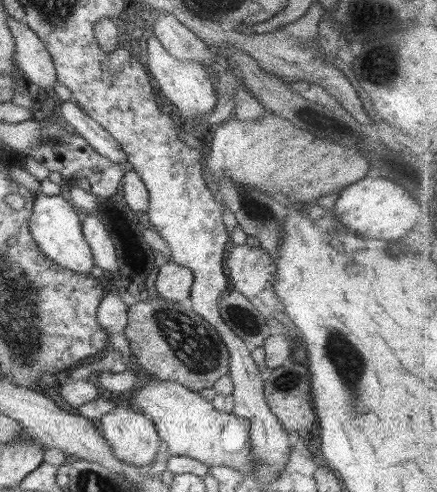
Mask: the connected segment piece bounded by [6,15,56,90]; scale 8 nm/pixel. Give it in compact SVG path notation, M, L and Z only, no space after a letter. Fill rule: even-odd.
M7 15L6 23L15 43L15 66L20 72L23 81L49 90L50 86L54 86L56 82L56 72L47 49L43 46L39 38L37 38L37 35L24 22L17 22L14 18Z

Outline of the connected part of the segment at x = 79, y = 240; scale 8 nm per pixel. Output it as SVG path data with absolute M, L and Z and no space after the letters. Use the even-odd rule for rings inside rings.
M37 193L28 220L28 229L41 254L51 262L75 274L88 274L93 268L92 254L83 238L77 212L64 194L47 196Z

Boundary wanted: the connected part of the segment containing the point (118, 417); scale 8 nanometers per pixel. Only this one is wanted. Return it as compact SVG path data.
M115 406L107 415L101 416L96 423L101 436L110 448L111 454L117 460L137 467L137 469L147 470L162 448L152 420L141 415L137 410Z

